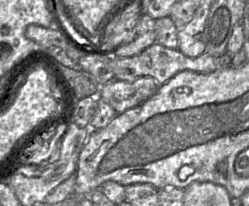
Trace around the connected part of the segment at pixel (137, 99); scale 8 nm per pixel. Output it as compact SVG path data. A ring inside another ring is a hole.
M139 77L132 82L113 79L99 87L97 97L121 114L148 100L159 86L152 77Z

